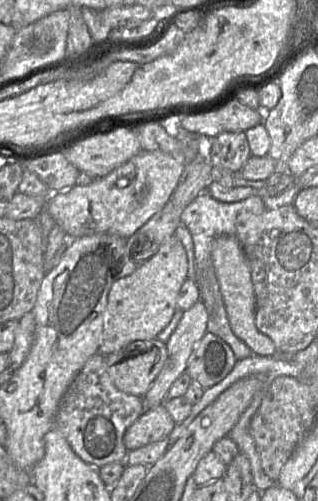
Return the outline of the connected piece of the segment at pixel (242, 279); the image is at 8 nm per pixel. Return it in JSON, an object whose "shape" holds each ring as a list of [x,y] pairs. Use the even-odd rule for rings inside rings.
{"shape":[[[217,235],[211,244],[211,258],[232,332],[256,355],[272,356],[277,352],[273,341],[256,327],[256,296],[249,261],[236,236]]]}

